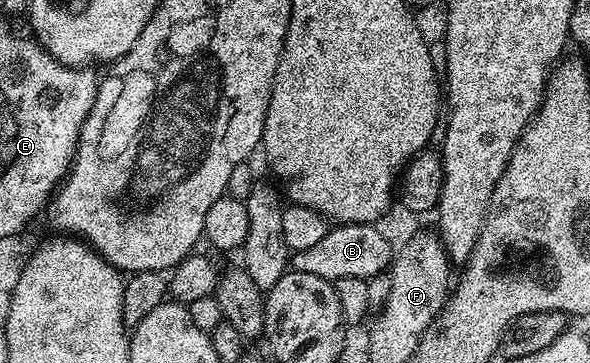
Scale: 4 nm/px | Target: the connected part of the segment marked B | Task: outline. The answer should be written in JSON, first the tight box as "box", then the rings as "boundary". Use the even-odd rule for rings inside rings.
{"box":[289,222,392,283],"boundary":[[[347,222],[327,229],[324,240],[312,248],[291,253],[289,269],[320,276],[326,282],[336,283],[345,278],[371,279],[383,273],[392,262],[392,243],[377,225],[369,222]]]}

